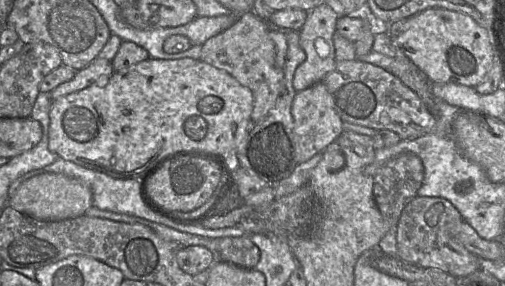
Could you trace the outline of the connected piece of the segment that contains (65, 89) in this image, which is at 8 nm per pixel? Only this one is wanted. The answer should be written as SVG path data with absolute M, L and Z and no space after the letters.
M97 57L88 66L77 71L70 81L64 82L52 90L50 92L51 103L59 97L83 90L97 81L107 81L113 73L112 62Z

